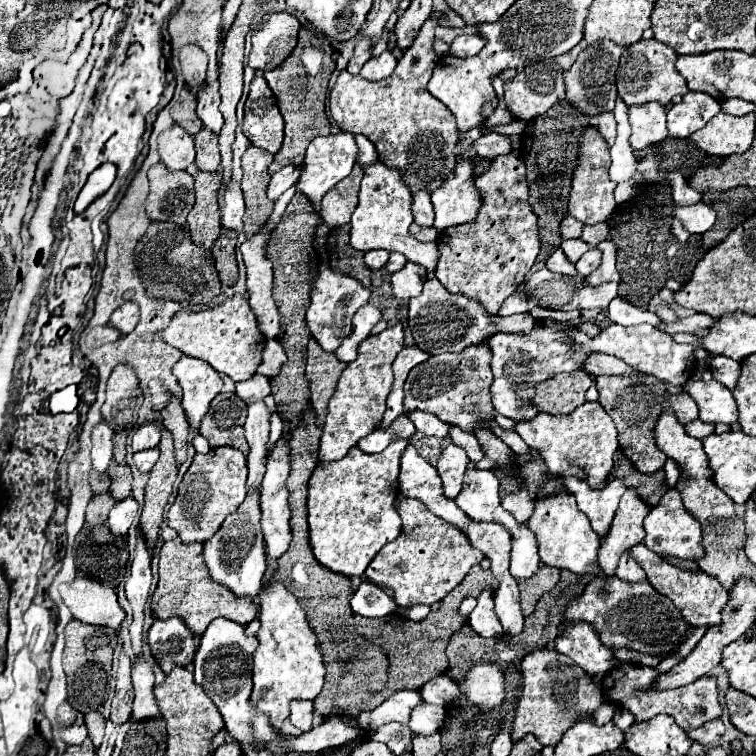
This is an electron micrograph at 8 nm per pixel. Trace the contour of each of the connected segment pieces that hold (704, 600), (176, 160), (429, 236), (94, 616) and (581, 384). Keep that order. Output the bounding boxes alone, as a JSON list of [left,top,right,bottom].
[[630,544,728,626],[158,124,194,170],[410,224,438,242],[62,574,126,630],[534,370,592,414]]

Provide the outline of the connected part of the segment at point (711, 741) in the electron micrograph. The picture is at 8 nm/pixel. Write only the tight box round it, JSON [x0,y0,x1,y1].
[690,718,724,748]

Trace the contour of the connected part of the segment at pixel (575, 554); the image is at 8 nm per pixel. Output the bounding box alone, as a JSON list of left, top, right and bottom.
[528,490,604,576]

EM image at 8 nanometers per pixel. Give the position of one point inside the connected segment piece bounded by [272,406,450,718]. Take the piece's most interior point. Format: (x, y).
(363, 668)

